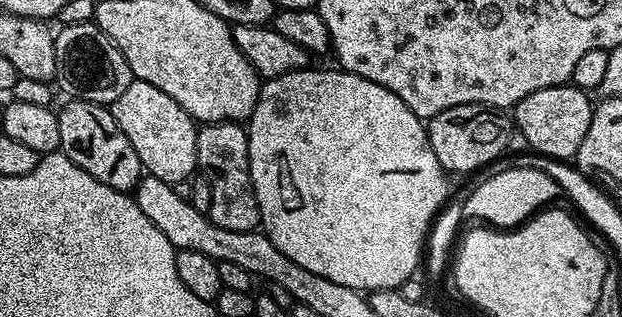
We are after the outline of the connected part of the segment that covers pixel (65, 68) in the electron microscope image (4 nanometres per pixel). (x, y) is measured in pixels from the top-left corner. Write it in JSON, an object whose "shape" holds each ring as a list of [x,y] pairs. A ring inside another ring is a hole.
{"shape":[[[93,21],[61,25],[56,30],[53,42],[55,43],[55,63],[57,64],[56,80],[61,81],[62,87],[69,92],[70,98],[79,101],[93,101],[97,105],[109,107],[119,99],[119,95],[123,95],[123,91],[127,91],[127,87],[135,80],[131,67],[127,63],[127,59],[123,59],[119,47],[115,47],[113,40]]]}

